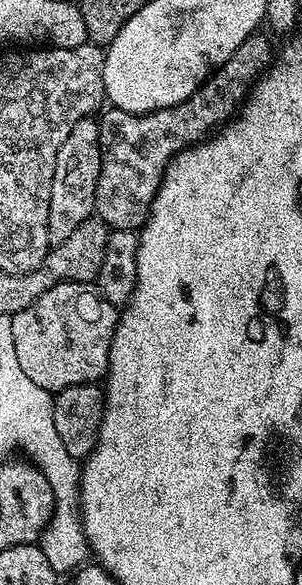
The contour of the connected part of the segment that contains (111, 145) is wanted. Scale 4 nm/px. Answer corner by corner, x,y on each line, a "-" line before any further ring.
256,32
250,34
245,40
245,44
241,44
241,48
237,48
237,52
233,52
233,56
229,56
229,60
225,60
225,64
220,66
199,87
199,90
193,92
193,96
189,96
184,102
169,108
154,110
148,114
134,114
114,108
104,109
97,118
99,123
99,151
103,157
97,188
95,189
95,214
98,221
104,222
111,230
138,231
147,220
147,213
151,211
151,202
159,190
163,174
166,172
171,159
176,154
186,150
187,147
214,135
220,127
230,122
235,117
239,107
243,105
259,75
266,71
272,61
273,50
271,54
270,40
263,35
263,32

